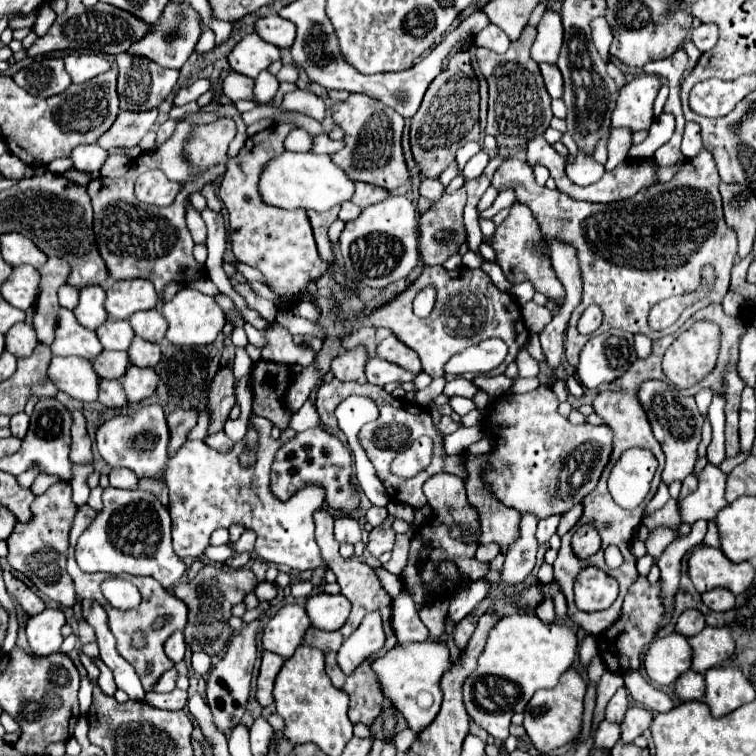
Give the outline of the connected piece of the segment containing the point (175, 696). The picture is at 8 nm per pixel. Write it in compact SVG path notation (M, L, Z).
M175 689L171 693L147 693L145 703L153 705L153 707L159 707L159 709L177 711L177 709L183 709L187 705L187 691Z

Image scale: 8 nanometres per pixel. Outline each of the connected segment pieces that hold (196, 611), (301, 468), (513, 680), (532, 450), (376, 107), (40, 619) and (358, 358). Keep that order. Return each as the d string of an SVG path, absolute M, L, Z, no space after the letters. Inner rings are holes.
M203 567L195 581L191 583L179 583L173 593L189 607L189 623L185 627L185 641L193 651L203 651L207 655L221 655L225 651L225 645L231 637L231 627L227 625L231 617L231 607L241 603L243 597L255 589L257 577L251 569L231 569L221 571L217 567Z
M323 427L297 433L277 453L271 467L271 493L279 501L287 501L305 485L321 485L325 489L325 505L341 515L351 515L359 507L359 491L353 487L351 455L345 443Z
M525 611L503 617L489 633L477 671L463 683L463 701L469 717L505 745L511 717L523 713L535 691L557 685L561 673L573 665L577 647L575 631L563 621L543 623L535 613Z
M539 385L535 391L515 395L507 393L503 397L493 399L491 407L485 413L485 421L481 425L497 437L495 447L491 449L487 457L487 469L483 471L483 485L489 489L489 493L499 499L505 507L513 507L519 513L533 513L537 519L547 519L551 515L563 515L573 505L581 503L585 495L589 495L605 465L609 463L611 447L613 447L613 433L609 433L607 425L571 425L563 415L559 415L559 399L557 395L545 387Z
M351 95L347 101L333 105L333 119L345 129L345 149L331 159L353 179L367 181L395 191L409 181L409 169L403 157L401 135L405 121L397 111L381 105L381 101L367 95Z
M45 609L37 617L27 621L27 639L33 655L47 657L59 651L63 643L61 627L65 625L65 615L61 609Z
M363 345L355 347L355 349L349 349L341 355L337 355L333 361L331 361L331 369L333 369L333 375L341 381L361 381L365 383L365 365L367 365L369 357L367 357L367 351Z

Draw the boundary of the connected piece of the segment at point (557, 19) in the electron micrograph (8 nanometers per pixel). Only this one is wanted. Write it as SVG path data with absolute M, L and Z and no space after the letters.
M545 11L537 25L537 39L531 47L531 57L535 63L557 63L559 49L563 43L563 25L561 15L553 11Z

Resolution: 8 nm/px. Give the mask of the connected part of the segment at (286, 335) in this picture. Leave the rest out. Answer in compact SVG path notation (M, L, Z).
M273 323L265 329L269 345L263 349L263 359L273 363L287 363L287 365L311 365L315 359L315 351L311 347L299 347L293 343L291 333L281 327L279 323Z

